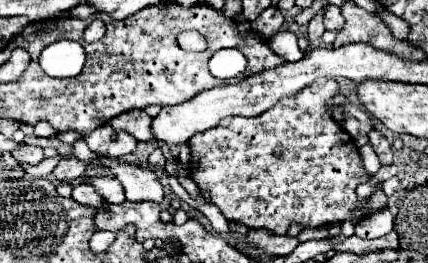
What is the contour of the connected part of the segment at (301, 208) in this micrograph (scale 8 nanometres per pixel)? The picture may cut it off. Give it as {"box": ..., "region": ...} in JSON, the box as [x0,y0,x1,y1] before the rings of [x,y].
{"box":[187,79,387,235],"region":[[[317,79],[305,91],[279,101],[263,115],[249,119],[231,117],[221,121],[221,125],[217,125],[215,129],[191,137],[187,143],[191,149],[191,179],[199,185],[201,191],[207,191],[211,195],[209,201],[221,209],[225,219],[241,223],[249,229],[263,227],[275,235],[285,235],[291,223],[299,223],[303,227],[327,227],[377,213],[387,205],[381,183],[375,185],[375,193],[371,197],[361,201],[359,207],[353,207],[359,201],[355,187],[361,183],[369,183],[371,175],[365,171],[359,149],[349,133],[329,115],[329,103],[337,93],[337,81]]]}

